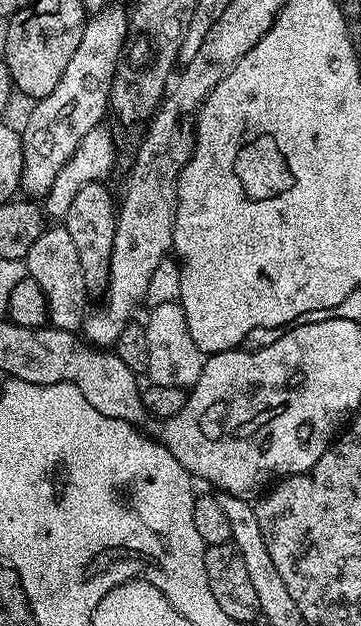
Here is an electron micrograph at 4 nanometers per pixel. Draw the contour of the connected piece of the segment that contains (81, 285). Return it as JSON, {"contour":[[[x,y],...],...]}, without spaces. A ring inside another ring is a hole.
{"contour":[[[50,225],[36,237],[32,249],[28,249],[24,260],[24,271],[36,281],[46,298],[46,317],[51,327],[62,331],[77,332],[82,320],[88,314],[86,298],[88,292],[84,281],[84,269],[80,269],[80,256],[76,254],[76,244],[64,225]]]}

